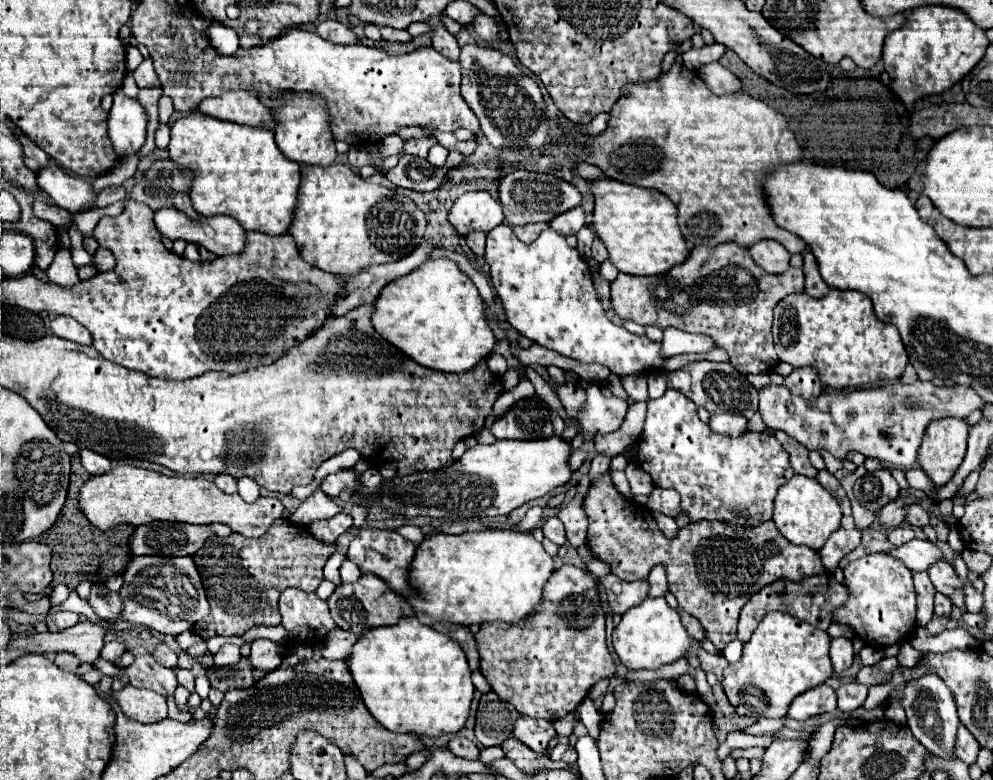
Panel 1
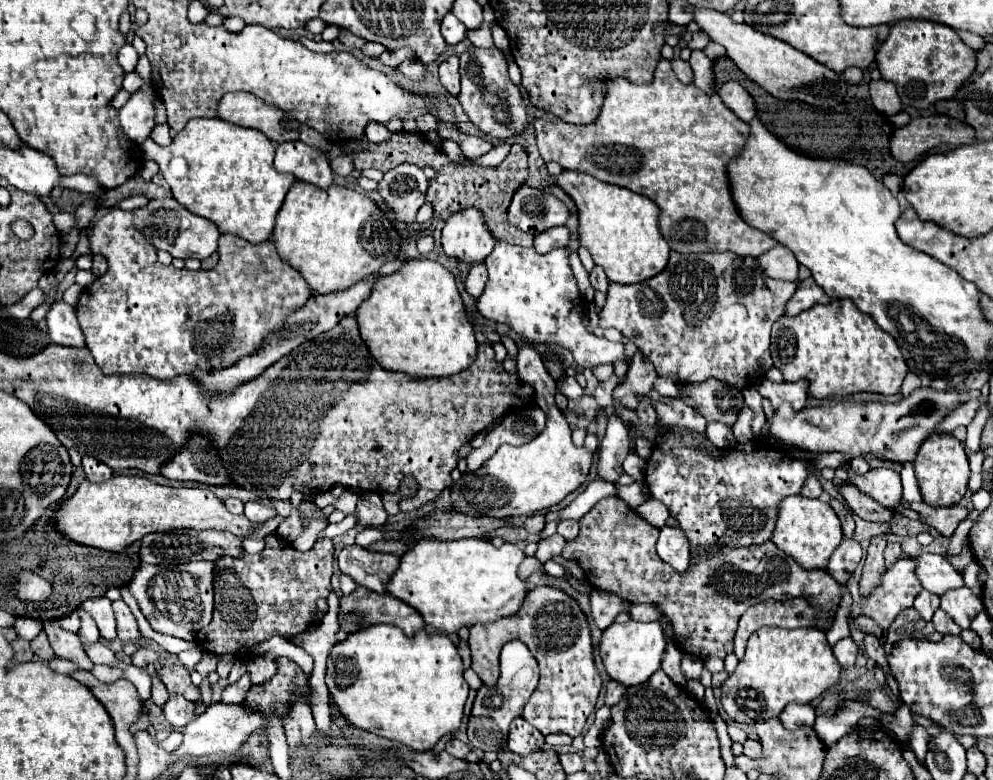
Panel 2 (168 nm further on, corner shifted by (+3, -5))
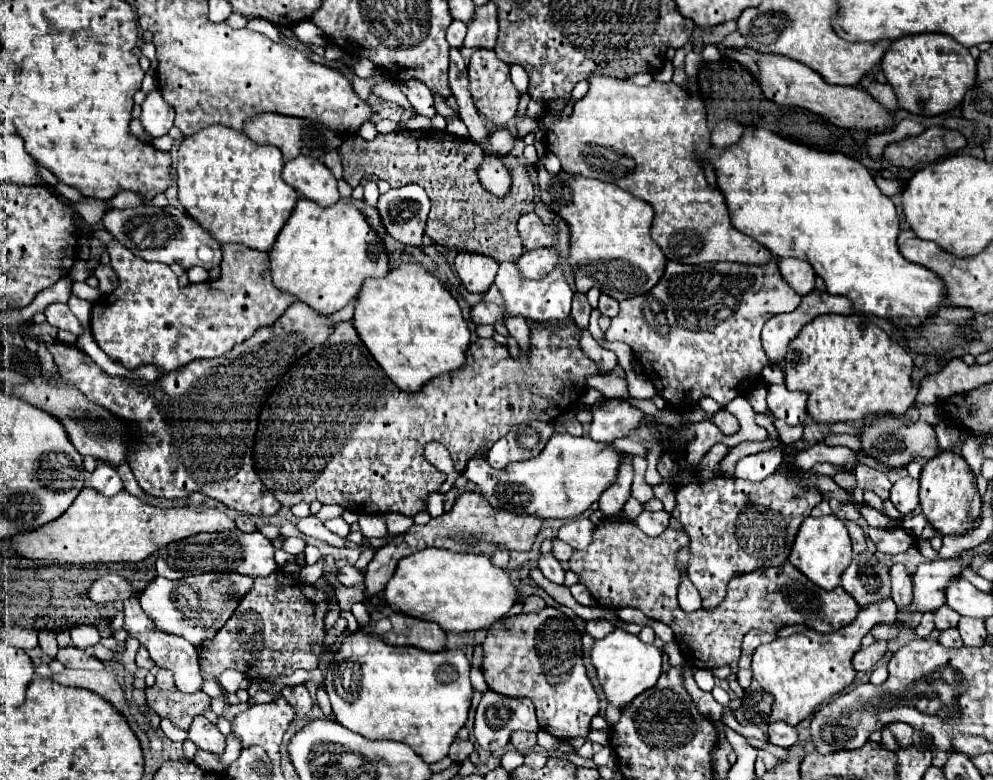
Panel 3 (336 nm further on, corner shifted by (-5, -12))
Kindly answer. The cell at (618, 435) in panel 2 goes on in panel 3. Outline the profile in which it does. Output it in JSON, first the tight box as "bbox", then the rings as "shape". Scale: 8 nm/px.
{"bbox":[599,457,633,517],"shape":[[[625,457],[623,463],[621,463],[621,469],[619,469],[619,477],[617,477],[617,483],[613,483],[601,497],[599,497],[599,509],[611,517],[611,515],[617,515],[623,505],[627,503],[627,499],[631,497],[631,481],[633,481],[633,467],[629,463],[629,459]]]}

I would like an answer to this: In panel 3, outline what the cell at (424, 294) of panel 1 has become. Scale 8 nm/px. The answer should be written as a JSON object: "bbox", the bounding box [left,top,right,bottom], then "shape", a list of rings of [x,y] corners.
{"bbox":[353,263,471,393],"shape":[[[405,263],[381,279],[367,279],[355,297],[353,325],[387,377],[409,393],[441,373],[461,369],[471,339],[455,297],[419,263]]]}

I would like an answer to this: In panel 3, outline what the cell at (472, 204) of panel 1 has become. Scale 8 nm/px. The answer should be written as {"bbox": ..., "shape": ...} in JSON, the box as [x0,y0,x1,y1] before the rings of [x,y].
{"bbox":[455,253,499,293],"shape":[[[459,253],[455,257],[455,271],[469,293],[485,293],[497,275],[499,263],[485,255]]]}

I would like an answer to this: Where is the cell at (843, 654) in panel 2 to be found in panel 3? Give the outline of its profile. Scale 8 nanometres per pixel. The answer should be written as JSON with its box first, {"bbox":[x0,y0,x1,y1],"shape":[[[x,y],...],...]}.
{"bbox":[853,641,887,671],"shape":[[[875,641],[869,647],[861,647],[853,657],[855,671],[869,671],[883,659],[885,653],[887,653],[887,641]]]}

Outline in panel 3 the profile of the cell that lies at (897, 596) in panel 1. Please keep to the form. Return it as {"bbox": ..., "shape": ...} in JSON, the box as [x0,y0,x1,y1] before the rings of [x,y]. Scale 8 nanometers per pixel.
{"bbox":[897,551,971,619],"shape":[[[971,551],[961,553],[955,559],[937,559],[921,563],[913,575],[913,603],[897,613],[897,619],[911,619],[917,613],[937,611],[945,605],[945,587],[949,579],[961,577],[961,571],[971,565]]]}

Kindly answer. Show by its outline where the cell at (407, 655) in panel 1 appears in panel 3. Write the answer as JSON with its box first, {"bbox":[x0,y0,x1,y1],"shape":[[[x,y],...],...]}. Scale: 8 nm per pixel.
{"bbox":[323,631,473,763],"shape":[[[355,631],[343,639],[341,647],[333,655],[333,661],[325,673],[323,687],[331,699],[333,715],[341,725],[369,741],[391,739],[407,743],[417,755],[425,759],[425,763],[437,763],[447,757],[457,731],[467,721],[473,697],[469,667],[471,665],[463,651],[445,649],[439,653],[429,653],[417,647],[393,647],[381,639],[367,637],[363,631]]]}

